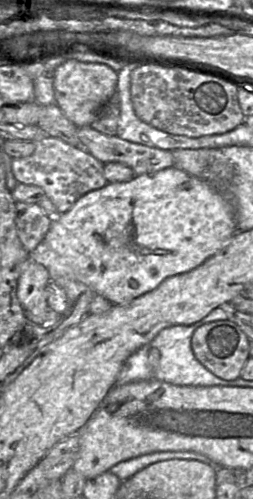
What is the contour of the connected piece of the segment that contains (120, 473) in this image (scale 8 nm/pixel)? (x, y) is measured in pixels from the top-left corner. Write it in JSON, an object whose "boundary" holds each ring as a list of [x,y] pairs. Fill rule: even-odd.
{"boundary":[[[165,451],[150,453],[119,462],[110,469],[110,472],[118,476],[118,478],[123,482],[153,463],[172,459],[198,460],[210,464],[217,469],[219,468],[210,458],[197,452]]]}

